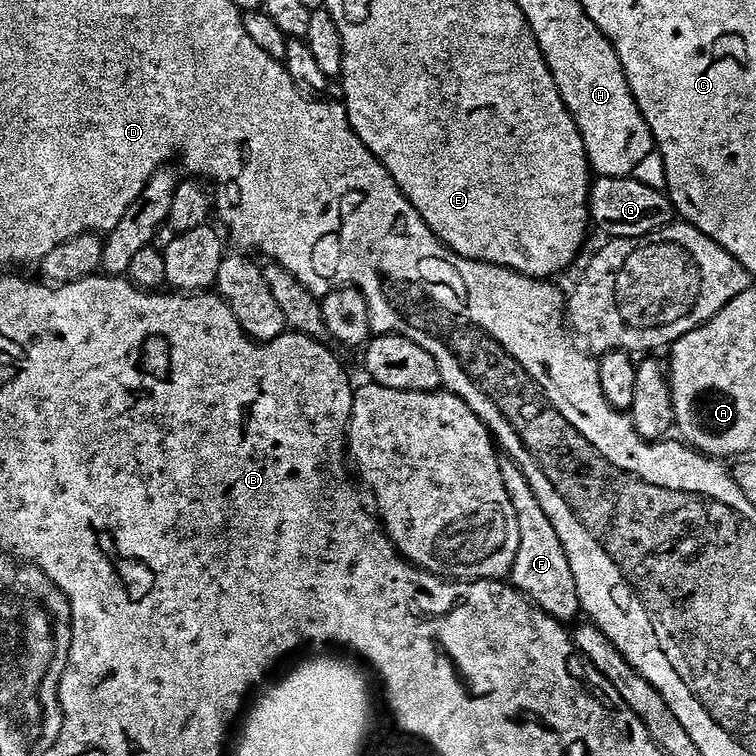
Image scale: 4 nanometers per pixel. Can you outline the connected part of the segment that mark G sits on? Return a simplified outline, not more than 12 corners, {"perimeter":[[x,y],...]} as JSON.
{"perimeter":[[635,175],[596,176],[588,218],[608,238],[673,223],[671,200]]}

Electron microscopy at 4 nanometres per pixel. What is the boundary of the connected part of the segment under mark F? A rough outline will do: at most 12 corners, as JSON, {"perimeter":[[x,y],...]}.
{"perimeter":[[507,454],[498,470],[518,520],[510,583],[561,622],[581,615],[558,532]]}

